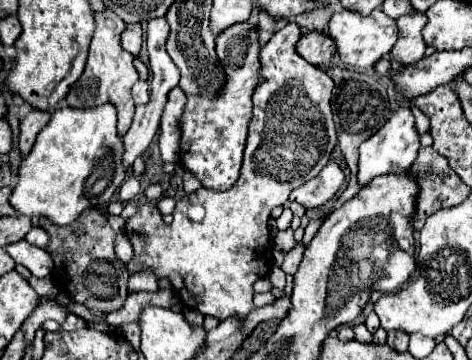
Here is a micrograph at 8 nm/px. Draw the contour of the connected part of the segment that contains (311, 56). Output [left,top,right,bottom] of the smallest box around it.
[296,32,336,66]

